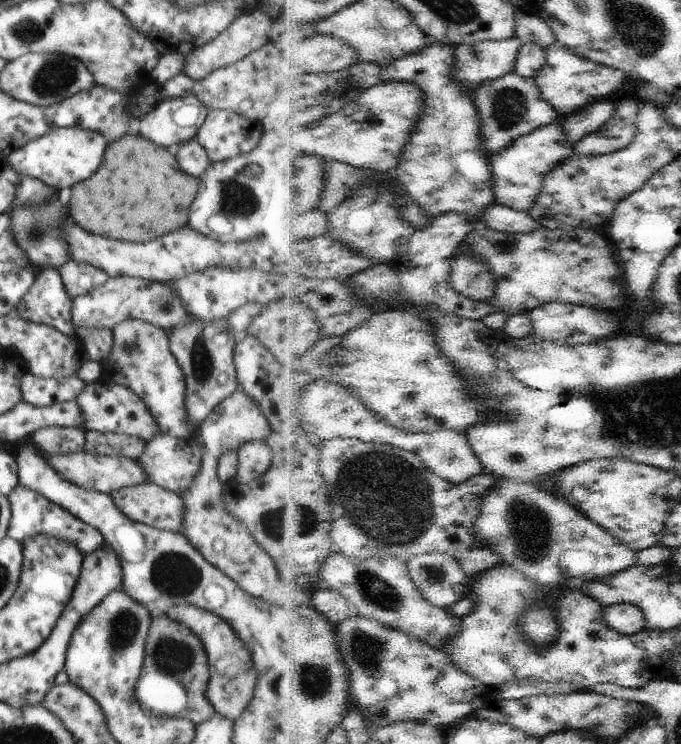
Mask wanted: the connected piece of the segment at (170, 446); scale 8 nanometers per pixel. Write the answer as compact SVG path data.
M164 433L158 434L154 440L146 443L146 448L142 452L142 456L137 458L146 474L148 483L154 483L160 488L171 490L172 492L182 492L184 488L190 488L194 476L200 470L202 464L201 447L197 445L194 440L182 440L178 437L171 437Z

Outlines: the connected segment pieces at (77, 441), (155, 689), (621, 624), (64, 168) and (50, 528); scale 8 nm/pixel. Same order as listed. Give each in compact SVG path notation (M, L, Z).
M76 427L41 428L29 440L44 455L84 452L86 431Z
M166 614L153 615L144 648L144 664L135 686L135 695L146 712L159 718L189 718L200 724L216 714L212 702L208 700L209 664L207 654L200 639L188 630L184 624L172 620Z
M632 602L606 605L604 618L612 630L618 630L624 636L632 636L648 629L648 618L646 618L642 606L636 606Z
M62 127L51 130L44 136L30 140L20 148L11 152L8 164L18 174L28 174L48 184L50 188L68 192L72 185L90 178L102 162L106 150L106 140L100 132L82 130L80 127Z
M22 485L16 486L8 494L8 500L10 500L12 518L10 519L7 536L21 543L26 538L34 538L34 536L40 536L40 534L42 536L52 536L52 538L66 540L68 544L74 544L78 548L78 552L84 554L84 557L87 554L96 552L96 550L100 550L105 544L104 537L100 534L99 530L96 530L96 528L88 523L82 522L82 520L76 518L71 512L64 510L64 508L58 506L55 502L49 501L41 493L34 492L30 488Z

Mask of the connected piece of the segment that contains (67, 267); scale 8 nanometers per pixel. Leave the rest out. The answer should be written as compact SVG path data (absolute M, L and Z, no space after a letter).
M72 258L65 262L58 272L71 299L92 292L109 279L108 274L99 268L85 262L75 261Z

